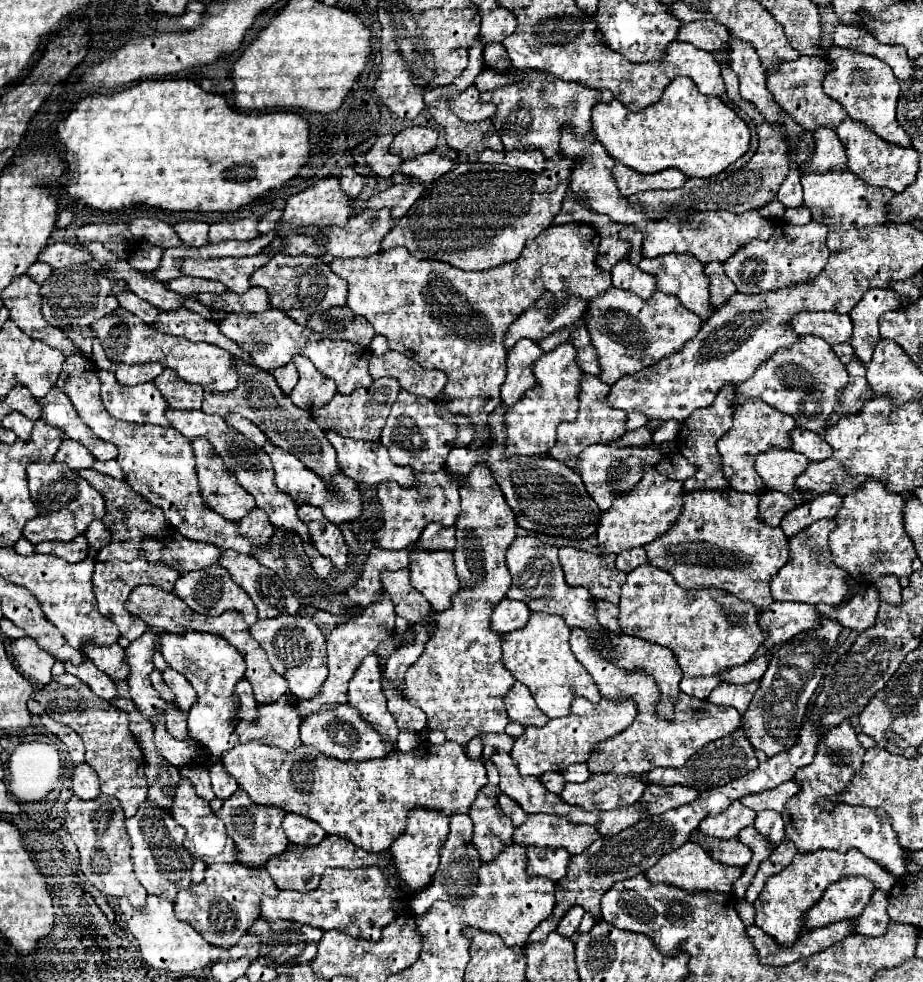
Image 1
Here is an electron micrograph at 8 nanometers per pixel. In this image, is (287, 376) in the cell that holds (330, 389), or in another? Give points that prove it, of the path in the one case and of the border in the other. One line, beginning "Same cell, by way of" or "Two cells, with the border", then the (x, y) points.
Two cells, with the border (289, 395), (293, 391), (293, 388), (295, 388), (296, 383), (298, 382), (297, 367), (295, 366), (295, 364), (293, 364), (292, 361)

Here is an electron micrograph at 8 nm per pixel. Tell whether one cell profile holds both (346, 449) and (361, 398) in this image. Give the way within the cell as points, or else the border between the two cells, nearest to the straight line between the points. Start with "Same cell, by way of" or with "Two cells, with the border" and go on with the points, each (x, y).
Two cells, with the border (324, 431), (332, 430), (333, 432), (340, 434), (341, 436), (353, 438), (353, 440), (379, 440)

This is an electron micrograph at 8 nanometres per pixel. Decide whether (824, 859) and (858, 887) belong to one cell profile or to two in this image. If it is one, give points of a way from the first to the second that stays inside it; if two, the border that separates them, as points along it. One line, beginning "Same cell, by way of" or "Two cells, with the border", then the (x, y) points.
Two cells, with the border (803, 932), (802, 915), (823, 897), (825, 890), (831, 884), (843, 878), (862, 876), (868, 878), (875, 885), (876, 889)

